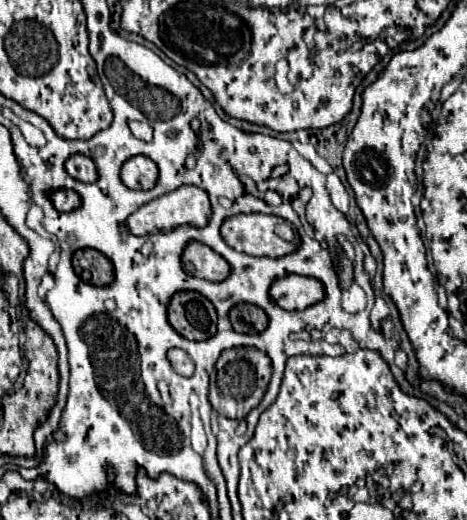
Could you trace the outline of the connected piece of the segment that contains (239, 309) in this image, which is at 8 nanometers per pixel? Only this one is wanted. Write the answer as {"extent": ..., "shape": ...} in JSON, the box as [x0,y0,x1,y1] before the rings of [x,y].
{"extent":[228,303,268,333],"shape":[[[240,303],[234,305],[228,313],[232,329],[238,333],[260,333],[268,327],[268,317],[266,313],[252,305],[252,303]]]}

